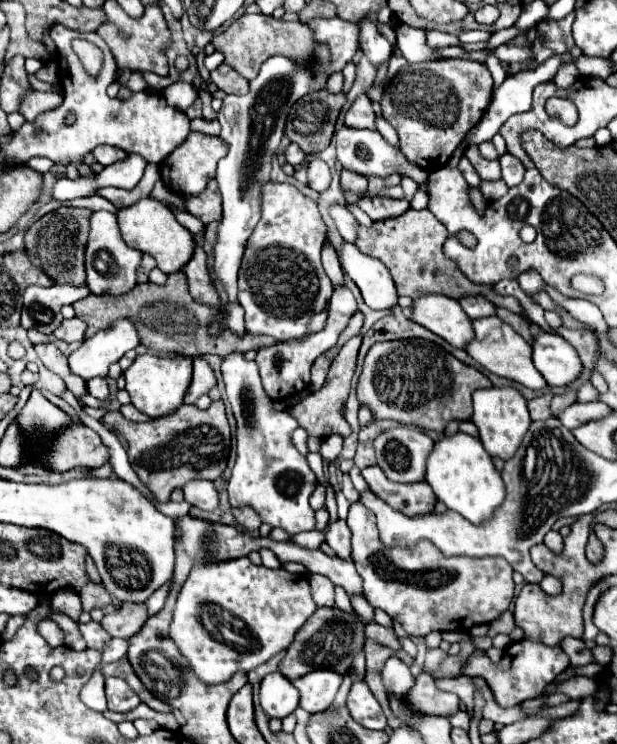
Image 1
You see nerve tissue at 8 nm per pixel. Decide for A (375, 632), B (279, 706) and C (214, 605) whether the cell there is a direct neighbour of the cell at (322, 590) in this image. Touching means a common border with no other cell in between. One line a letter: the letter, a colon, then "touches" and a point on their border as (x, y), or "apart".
A: apart
B: apart
C: touches (310, 591)

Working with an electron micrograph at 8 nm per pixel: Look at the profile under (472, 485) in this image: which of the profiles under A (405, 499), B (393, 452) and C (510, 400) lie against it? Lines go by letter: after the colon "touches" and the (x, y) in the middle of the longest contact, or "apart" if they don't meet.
A: touches (431, 488)
B: touches (426, 460)
C: touches (484, 446)

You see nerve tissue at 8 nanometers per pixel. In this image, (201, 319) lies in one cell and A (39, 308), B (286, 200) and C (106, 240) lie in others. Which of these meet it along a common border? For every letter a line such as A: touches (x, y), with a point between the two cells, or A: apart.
A: touches (82, 298)
B: touches (263, 334)
C: touches (113, 294)

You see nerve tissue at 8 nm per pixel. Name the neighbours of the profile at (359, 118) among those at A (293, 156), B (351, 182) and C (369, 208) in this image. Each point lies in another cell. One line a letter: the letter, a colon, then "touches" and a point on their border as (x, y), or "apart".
A: apart
B: apart
C: apart

